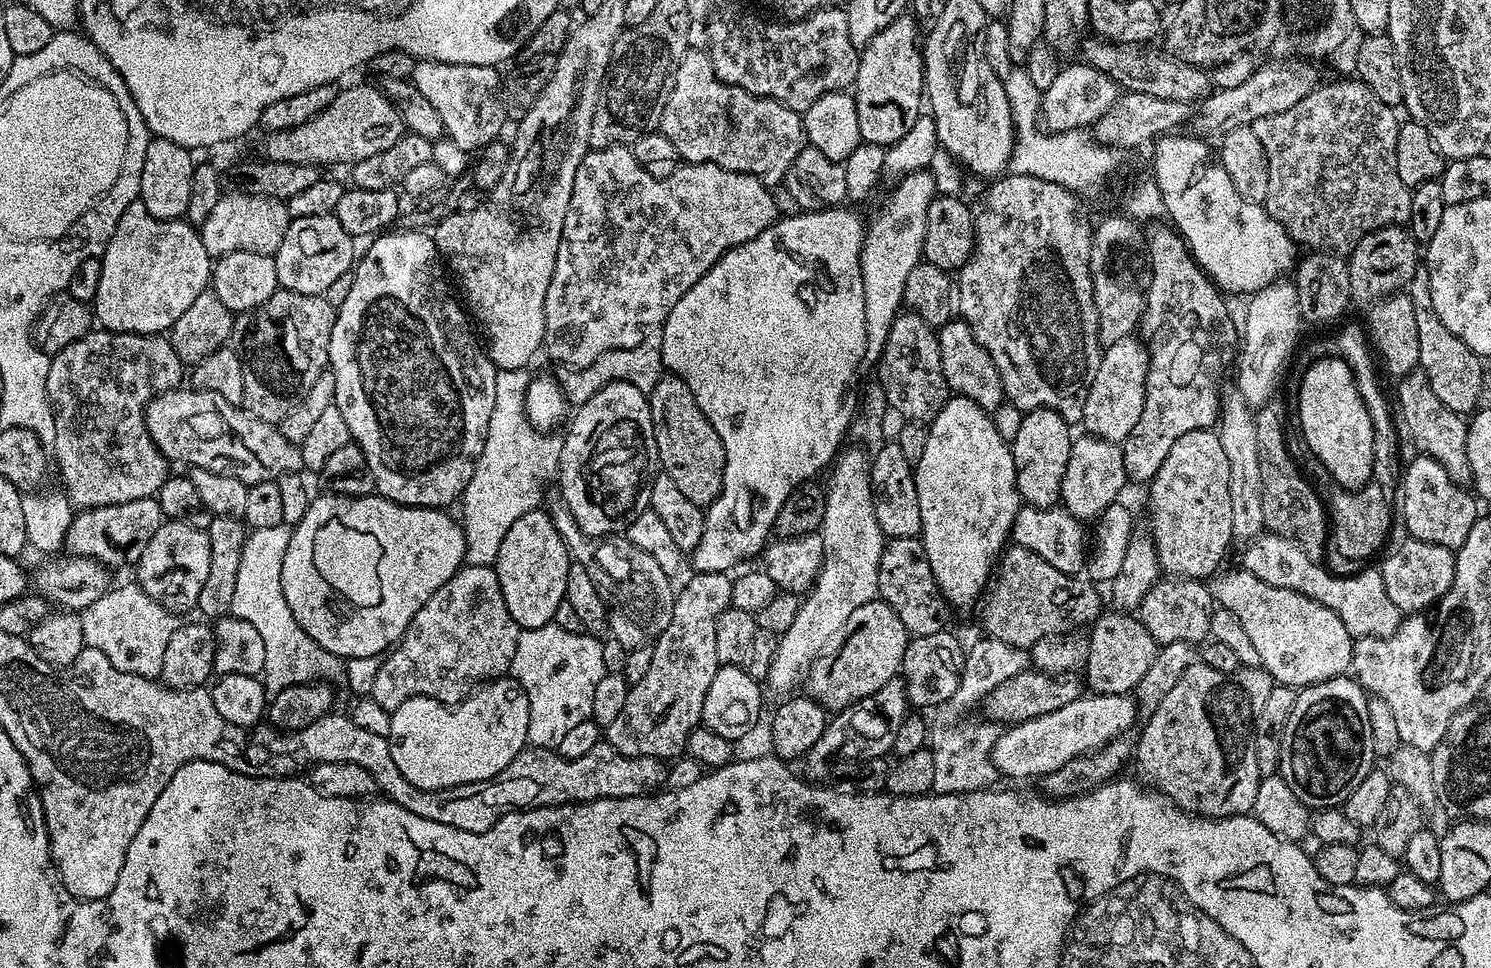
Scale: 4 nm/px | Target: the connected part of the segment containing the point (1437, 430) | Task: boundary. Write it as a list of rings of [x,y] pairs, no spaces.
[[[1422,371],[1411,372],[1399,377],[1396,388],[1396,400],[1400,403],[1398,416],[1408,427],[1408,436],[1416,447],[1417,453],[1434,458],[1450,474],[1453,482],[1461,486],[1471,485],[1472,471],[1470,470],[1470,458],[1466,458],[1466,434],[1468,425],[1465,417],[1459,416],[1454,410],[1442,406],[1438,394],[1430,386],[1430,378]]]

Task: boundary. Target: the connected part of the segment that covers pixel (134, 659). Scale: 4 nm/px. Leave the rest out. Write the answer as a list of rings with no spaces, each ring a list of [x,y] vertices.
[[[129,582],[121,588],[112,586],[103,599],[91,603],[79,613],[79,617],[82,636],[88,648],[102,650],[102,654],[106,654],[106,658],[110,658],[118,670],[149,678],[159,677],[170,634],[174,634],[178,626],[178,616],[150,598],[150,594],[141,590],[139,584]]]

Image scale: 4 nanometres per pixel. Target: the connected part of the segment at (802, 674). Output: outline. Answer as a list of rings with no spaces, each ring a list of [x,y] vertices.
[[[863,447],[847,448],[837,455],[830,468],[832,477],[826,483],[826,514],[818,533],[824,547],[820,572],[810,591],[801,599],[790,630],[777,639],[776,653],[770,662],[767,683],[783,694],[791,693],[799,680],[800,683],[807,681],[808,668],[835,641],[842,626],[846,626],[846,618],[850,618],[858,606],[878,596],[878,566],[886,537],[874,514],[872,462]]]

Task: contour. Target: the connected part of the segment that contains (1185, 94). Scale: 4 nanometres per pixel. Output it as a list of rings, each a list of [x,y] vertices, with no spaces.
[[[1092,34],[1089,35],[1087,38],[1081,39],[1080,46],[1078,49],[1078,56],[1083,63],[1089,64],[1090,66],[1094,66],[1098,70],[1102,70],[1102,74],[1106,74],[1111,80],[1116,81],[1117,85],[1121,89],[1127,90],[1129,92],[1141,92],[1142,94],[1153,95],[1154,98],[1164,98],[1169,99],[1175,102],[1182,102],[1191,105],[1193,102],[1200,102],[1203,101],[1204,97],[1209,95],[1210,92],[1210,76],[1205,69],[1194,65],[1194,64],[1187,64],[1185,60],[1179,60],[1177,56],[1172,55],[1171,51],[1165,50],[1164,52],[1160,48],[1152,48],[1156,46],[1149,46],[1148,44],[1111,44],[1109,40],[1102,40],[1099,36]]]

